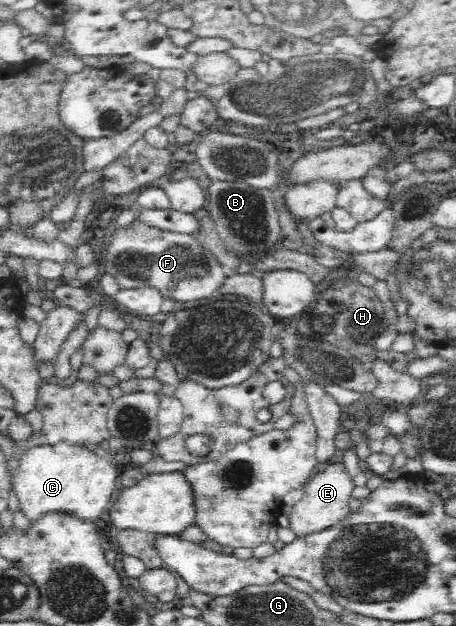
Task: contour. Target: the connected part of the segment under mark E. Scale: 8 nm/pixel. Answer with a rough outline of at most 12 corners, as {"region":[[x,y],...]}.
{"region":[[341,462],[323,465],[289,511],[298,538],[350,514],[355,485]]}

